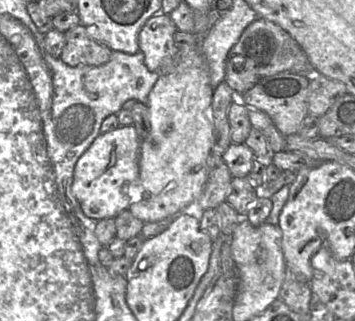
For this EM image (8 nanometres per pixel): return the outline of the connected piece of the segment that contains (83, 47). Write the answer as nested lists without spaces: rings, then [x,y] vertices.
[[[81,24],[64,32],[66,42],[59,58],[69,66],[99,66],[106,63],[112,50],[95,40]]]

